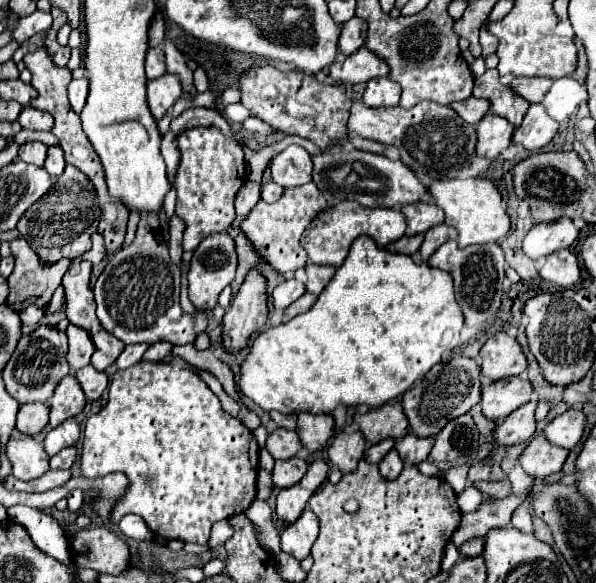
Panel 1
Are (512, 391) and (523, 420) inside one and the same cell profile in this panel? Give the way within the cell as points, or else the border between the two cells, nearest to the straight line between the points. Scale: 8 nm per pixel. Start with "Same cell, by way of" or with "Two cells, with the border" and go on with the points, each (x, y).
Two cells, with the border (498, 422), (506, 420), (510, 413), (519, 409), (522, 405), (526, 405), (528, 401), (533, 399), (534, 395)

